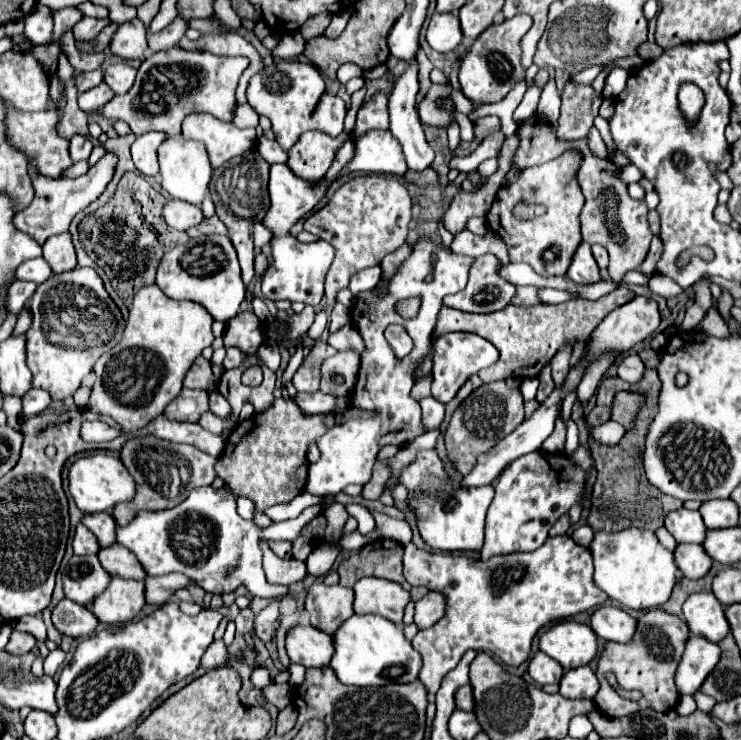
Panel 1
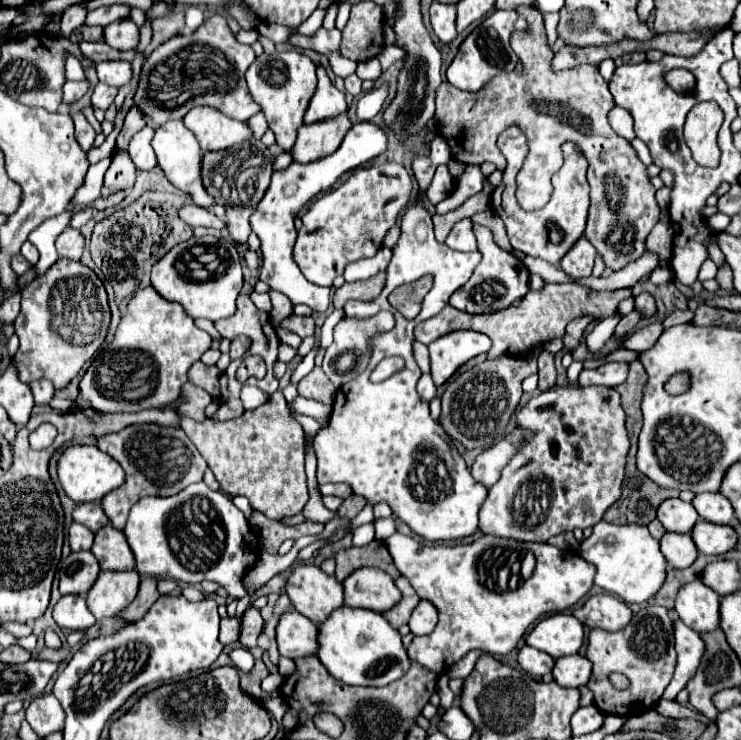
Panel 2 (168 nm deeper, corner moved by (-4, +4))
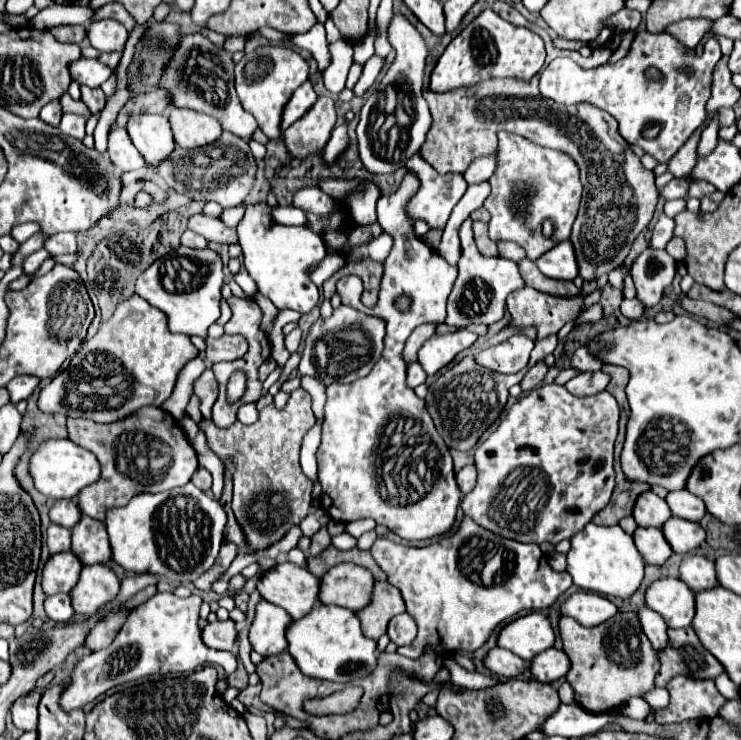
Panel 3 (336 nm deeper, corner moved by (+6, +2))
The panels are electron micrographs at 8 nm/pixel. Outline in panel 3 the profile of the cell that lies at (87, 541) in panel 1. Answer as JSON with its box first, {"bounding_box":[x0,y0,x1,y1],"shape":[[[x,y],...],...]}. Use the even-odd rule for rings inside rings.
{"bounding_box":[46,524,70,554],"shape":[[[50,524],[46,530],[46,544],[48,544],[50,554],[70,550],[70,530],[58,524]]]}

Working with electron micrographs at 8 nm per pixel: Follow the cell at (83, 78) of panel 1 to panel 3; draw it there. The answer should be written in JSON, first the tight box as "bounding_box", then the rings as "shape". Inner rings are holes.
{"bounding_box":[40,100,62,126],"shape":[[[58,100],[56,102],[48,102],[42,108],[42,112],[40,112],[40,120],[44,120],[50,126],[58,126],[60,124],[60,118],[62,118],[62,106],[60,106]]]}

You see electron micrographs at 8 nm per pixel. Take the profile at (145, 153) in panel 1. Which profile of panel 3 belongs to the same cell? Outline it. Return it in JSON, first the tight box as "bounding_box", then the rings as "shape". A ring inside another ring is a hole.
{"bounding_box":[108,126,146,170],"shape":[[[112,126],[108,134],[108,156],[120,170],[138,170],[146,166],[140,152],[132,146],[132,140],[128,138],[128,132],[124,128]]]}

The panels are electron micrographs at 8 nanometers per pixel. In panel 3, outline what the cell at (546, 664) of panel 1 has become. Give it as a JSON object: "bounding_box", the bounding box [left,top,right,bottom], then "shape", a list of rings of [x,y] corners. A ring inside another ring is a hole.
{"bounding_box":[484,648,524,678],"shape":[[[492,648],[486,656],[484,656],[484,666],[492,672],[492,674],[498,674],[498,676],[504,676],[504,678],[514,678],[514,676],[520,676],[522,670],[524,670],[524,660],[518,658],[516,654],[504,650],[504,648]]]}

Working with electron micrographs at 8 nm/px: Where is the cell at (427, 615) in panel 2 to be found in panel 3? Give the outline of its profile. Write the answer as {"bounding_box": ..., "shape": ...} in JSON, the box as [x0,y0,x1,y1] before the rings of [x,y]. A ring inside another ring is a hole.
{"bounding_box":[386,612,416,646],"shape":[[[406,612],[398,614],[390,620],[386,634],[396,646],[406,646],[416,638],[416,622]]]}

